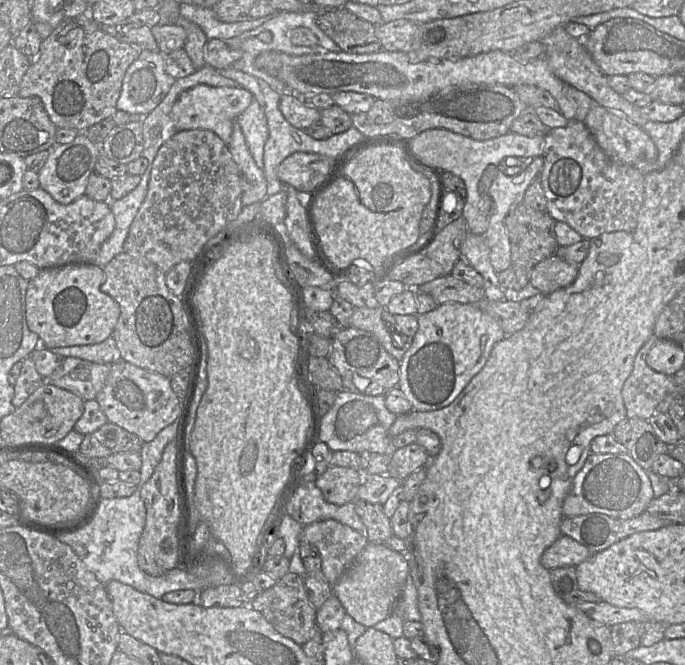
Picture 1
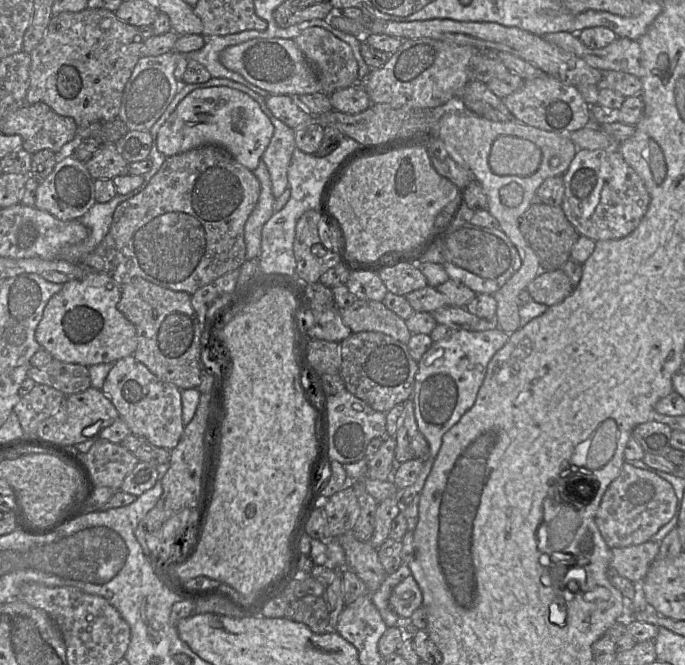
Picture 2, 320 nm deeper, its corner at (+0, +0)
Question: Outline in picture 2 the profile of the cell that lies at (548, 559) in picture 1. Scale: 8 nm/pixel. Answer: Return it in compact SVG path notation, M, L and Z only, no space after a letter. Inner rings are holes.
M651 540L635 546L614 548L611 551L612 573L617 573L636 585L635 600L629 603L630 607L635 611L650 607L639 585L647 575L651 564L659 557L659 543Z

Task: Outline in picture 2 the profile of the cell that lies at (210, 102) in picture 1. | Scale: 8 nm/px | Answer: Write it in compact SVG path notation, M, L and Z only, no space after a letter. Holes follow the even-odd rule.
M216 86L194 90L178 104L157 133L157 148L169 157L204 145L217 145L254 171L273 133L270 119L249 95L230 87Z

